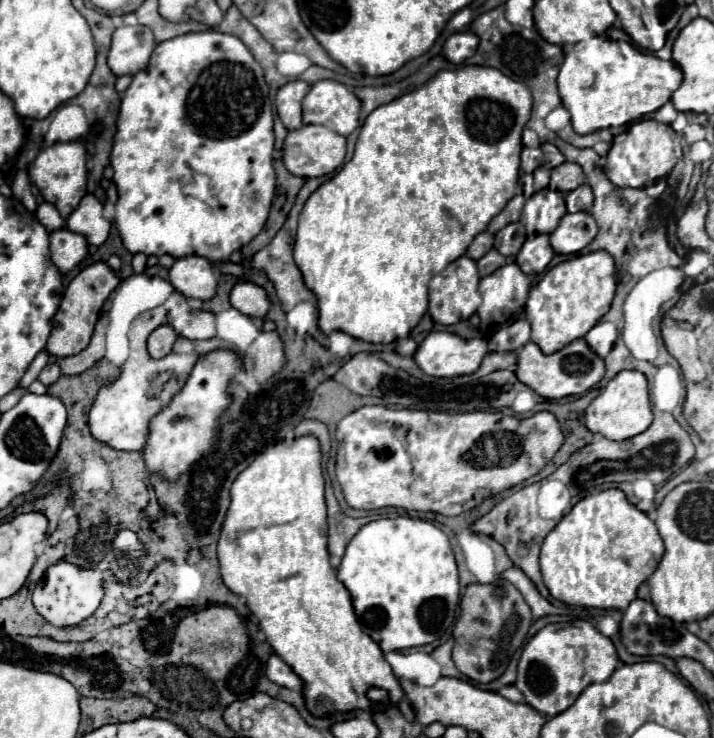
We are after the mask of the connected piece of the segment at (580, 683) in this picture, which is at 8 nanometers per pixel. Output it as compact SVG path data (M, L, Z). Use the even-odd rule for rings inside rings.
M588 620L548 624L524 646L514 684L522 692L526 704L552 718L572 706L584 688L608 680L616 666L618 656L612 640L600 634Z

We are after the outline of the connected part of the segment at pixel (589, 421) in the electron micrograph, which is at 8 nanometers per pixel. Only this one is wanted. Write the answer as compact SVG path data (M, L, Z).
M622 370L586 408L586 428L608 440L626 440L642 434L652 424L652 408L648 400L648 380L642 372Z

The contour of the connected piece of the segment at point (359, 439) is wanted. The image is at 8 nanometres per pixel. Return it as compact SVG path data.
M364 406L340 420L336 454L336 478L344 498L352 508L376 510L396 506L418 512L438 512L458 516L482 504L484 498L500 494L532 476L536 476L564 444L564 434L556 416L538 412L518 420L502 412L440 412L386 406Z

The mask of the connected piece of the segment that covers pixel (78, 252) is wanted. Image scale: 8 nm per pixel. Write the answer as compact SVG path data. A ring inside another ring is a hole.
M60 228L50 234L52 262L58 266L58 270L62 274L66 274L74 266L78 266L82 262L82 258L86 256L86 250L88 250L88 244L82 234L70 232L68 228Z

